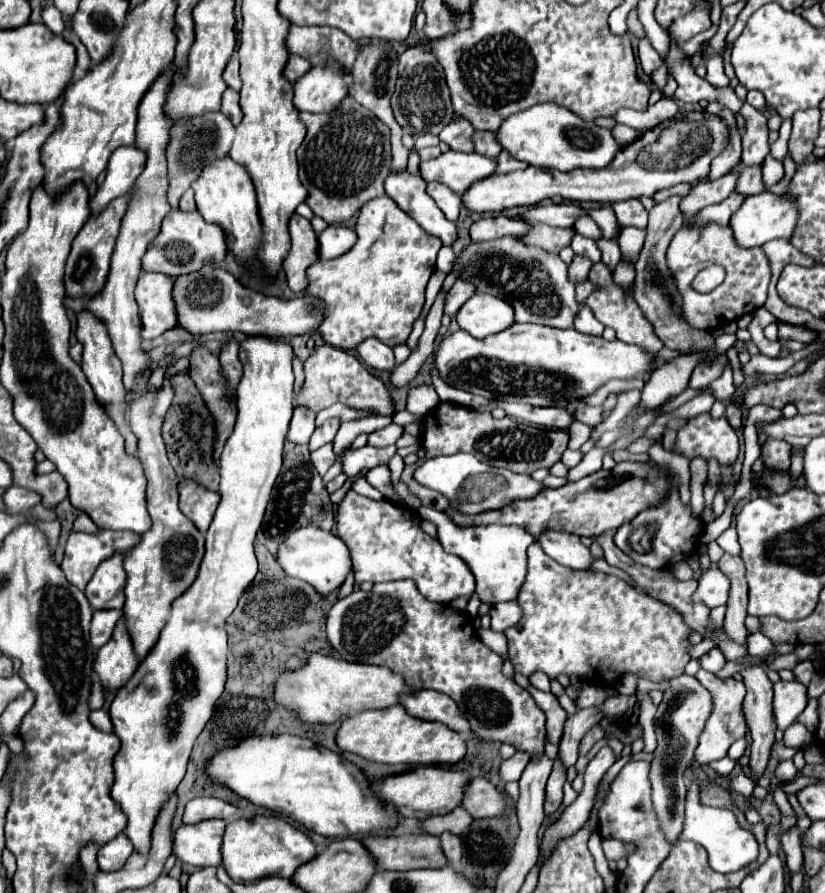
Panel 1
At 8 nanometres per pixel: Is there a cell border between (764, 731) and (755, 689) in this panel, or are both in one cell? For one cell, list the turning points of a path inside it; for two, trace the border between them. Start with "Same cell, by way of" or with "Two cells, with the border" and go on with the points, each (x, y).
Same cell, by way of (761, 702)

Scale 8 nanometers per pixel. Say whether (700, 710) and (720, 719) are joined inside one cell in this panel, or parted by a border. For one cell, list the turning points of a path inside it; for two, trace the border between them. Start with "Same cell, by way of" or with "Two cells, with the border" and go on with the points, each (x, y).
Two cells, with the border (700, 683), (703, 683), (706, 689), (713, 695), (713, 711), (698, 740)

